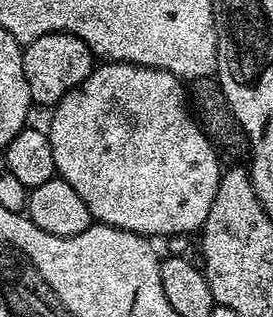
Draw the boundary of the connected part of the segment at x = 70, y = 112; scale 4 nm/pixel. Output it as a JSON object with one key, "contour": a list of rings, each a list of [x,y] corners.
{"contour":[[[102,62],[87,80],[53,105],[48,135],[54,170],[84,198],[91,221],[147,238],[169,238],[201,229],[208,210],[212,210],[212,198],[216,198],[224,168],[218,165],[219,153],[187,107],[188,92],[182,84],[168,70]]]}

